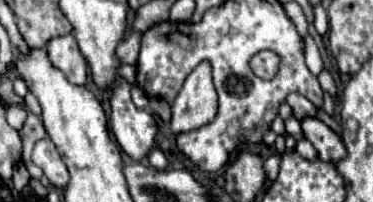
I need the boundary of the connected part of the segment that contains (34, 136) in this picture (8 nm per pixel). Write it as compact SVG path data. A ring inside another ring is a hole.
M29 112L29 118L27 118L27 122L23 124L23 128L19 130L19 134L21 134L21 139L23 139L22 162L25 163L31 160L33 144L35 144L37 140L45 138L47 132L45 132L45 128L43 128L43 124L41 124L41 118L37 118L35 114Z

